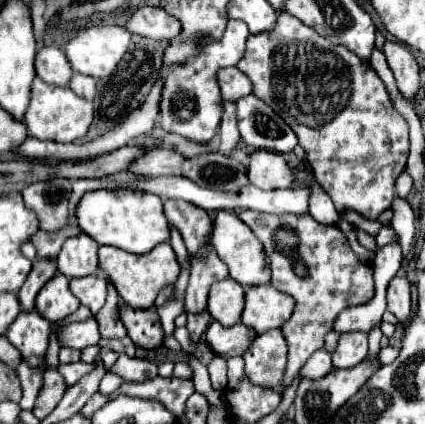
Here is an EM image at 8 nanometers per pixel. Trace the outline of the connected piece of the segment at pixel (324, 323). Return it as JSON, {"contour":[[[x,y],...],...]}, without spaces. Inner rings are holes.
{"contour":[[[242,211],[238,217],[264,243],[272,267],[272,285],[296,299],[292,319],[282,325],[282,333],[288,343],[288,365],[284,379],[284,387],[288,387],[308,357],[316,349],[324,347],[324,335],[332,329],[336,315],[346,307],[368,303],[374,297],[372,267],[358,259],[344,233],[336,225],[322,225],[314,221],[310,213],[272,215],[260,211]],[[282,231],[292,231],[298,239],[298,245],[282,245],[278,241],[278,233]]]}

